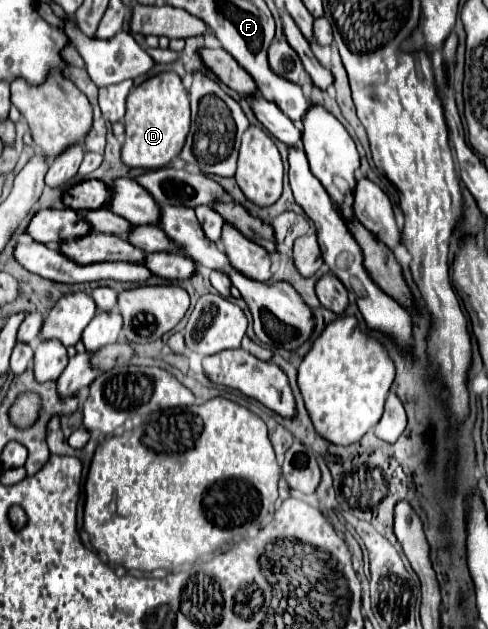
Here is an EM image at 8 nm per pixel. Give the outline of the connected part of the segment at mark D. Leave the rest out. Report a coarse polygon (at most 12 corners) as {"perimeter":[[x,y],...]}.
{"perimeter":[[173,71],[127,97],[123,163],[165,167],[189,133]]}

